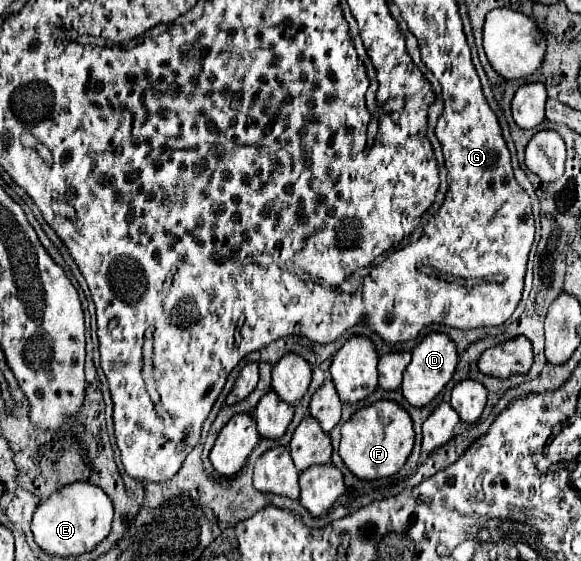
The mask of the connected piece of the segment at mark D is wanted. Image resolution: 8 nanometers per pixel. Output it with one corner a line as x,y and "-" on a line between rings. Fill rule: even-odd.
439,332
427,334
423,338
423,342
413,350
413,358
411,358
407,370
403,372
403,384
401,384
403,398
411,406
419,406
419,408
427,406
445,388
445,384
453,378
457,360
459,360
457,348
447,334
439,334

